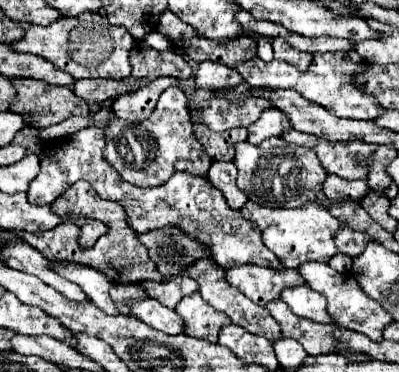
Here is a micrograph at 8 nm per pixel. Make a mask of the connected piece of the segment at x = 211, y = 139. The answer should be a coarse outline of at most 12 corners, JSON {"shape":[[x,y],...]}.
{"shape":[[194,122],[198,142],[212,160],[234,160],[234,144],[246,140],[246,128],[224,134]]}

